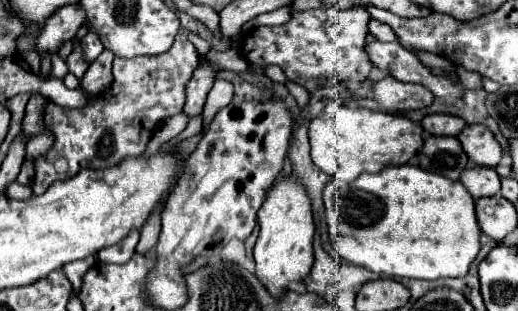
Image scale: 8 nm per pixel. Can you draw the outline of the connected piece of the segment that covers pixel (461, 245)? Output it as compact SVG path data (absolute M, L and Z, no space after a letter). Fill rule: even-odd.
M387 165L379 173L361 173L353 183L327 183L323 191L327 223L333 247L341 259L391 277L439 279L463 277L481 249L481 227L477 225L475 201L459 181L421 169L419 165Z

